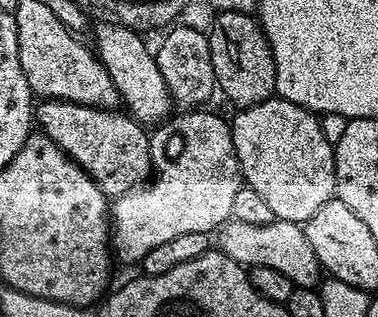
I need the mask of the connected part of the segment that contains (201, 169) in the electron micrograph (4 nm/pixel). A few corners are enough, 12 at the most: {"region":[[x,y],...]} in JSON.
{"region":[[229,118],[180,121],[180,154],[110,205],[124,261],[229,220],[242,184]]}

